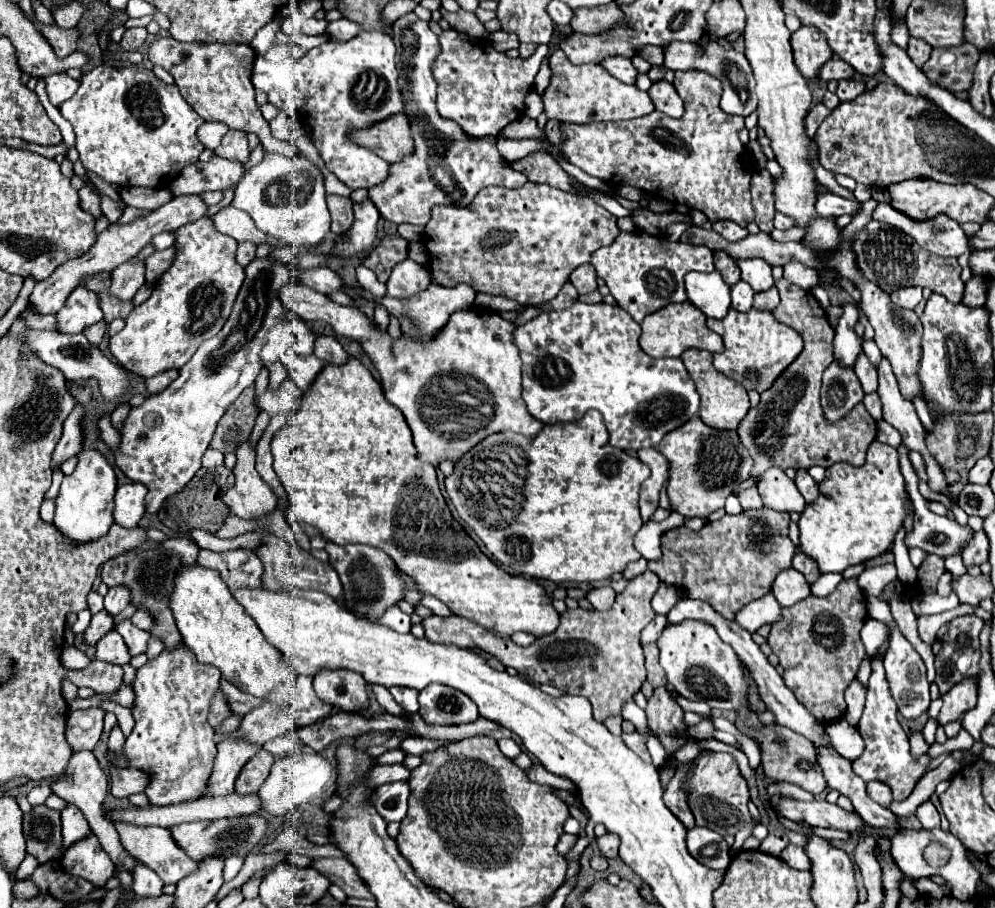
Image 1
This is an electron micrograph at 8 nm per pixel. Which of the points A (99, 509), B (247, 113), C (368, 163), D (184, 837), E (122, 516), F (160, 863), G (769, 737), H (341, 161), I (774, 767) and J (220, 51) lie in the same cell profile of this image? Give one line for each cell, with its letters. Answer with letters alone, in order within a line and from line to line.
A
B J
C H
D
E
F
G I

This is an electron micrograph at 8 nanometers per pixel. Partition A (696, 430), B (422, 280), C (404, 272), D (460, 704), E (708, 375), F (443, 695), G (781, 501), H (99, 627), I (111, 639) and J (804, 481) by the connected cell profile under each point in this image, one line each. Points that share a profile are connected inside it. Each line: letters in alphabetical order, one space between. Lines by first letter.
A
B C
D F
E
G
H
I
J

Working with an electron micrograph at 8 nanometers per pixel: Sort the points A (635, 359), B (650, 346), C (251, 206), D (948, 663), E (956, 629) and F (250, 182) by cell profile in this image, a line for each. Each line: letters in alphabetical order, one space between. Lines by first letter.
A
B
C F
D E

